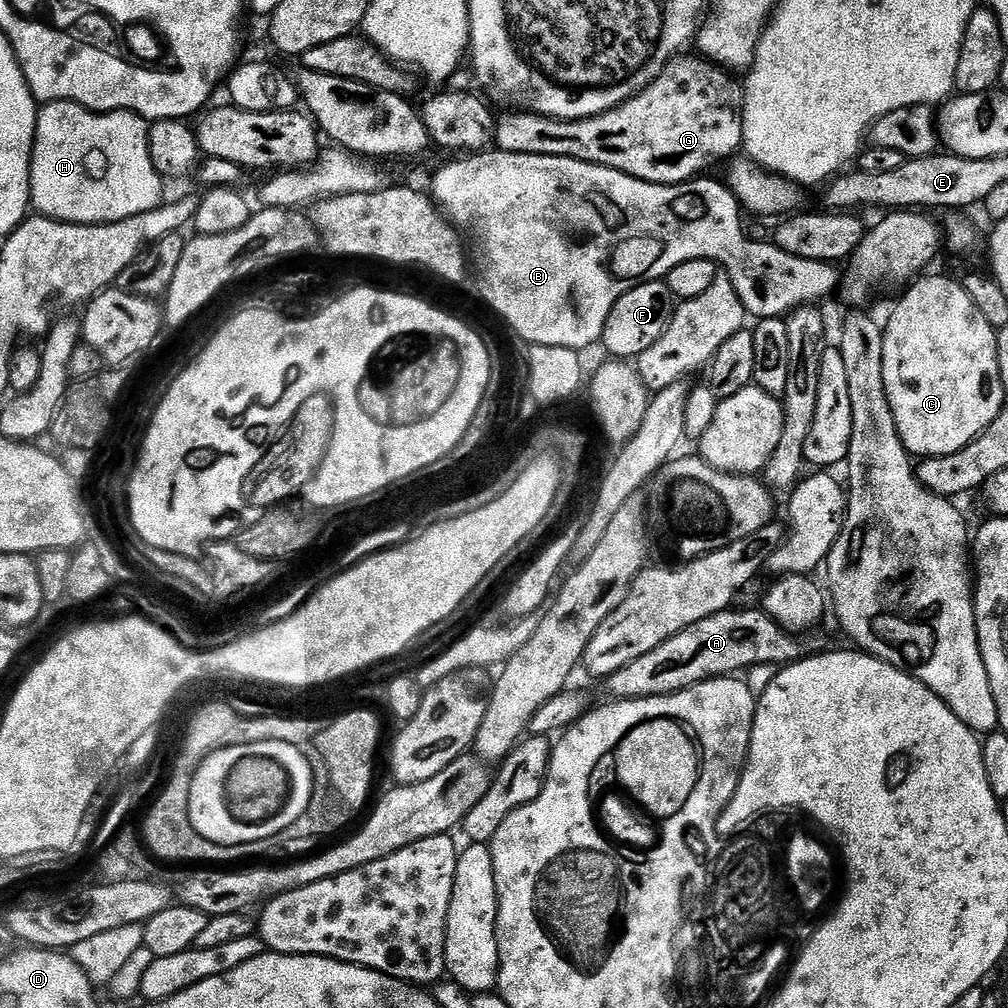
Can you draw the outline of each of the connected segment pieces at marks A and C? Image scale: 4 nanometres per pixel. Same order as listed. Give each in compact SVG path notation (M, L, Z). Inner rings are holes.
M729 610L719 612L710 618L702 618L702 622L694 622L694 626L686 626L678 634L674 634L666 642L660 643L654 650L634 662L628 663L610 677L606 684L614 694L615 699L643 699L645 696L671 695L673 692L681 692L683 688L689 688L700 684L704 680L719 678L729 674L736 674L741 670L747 670L756 664L774 664L777 666L795 662L805 655L803 639L795 638L791 633L784 631L773 622L763 610L756 612L736 612Z
M927 276L907 285L906 291L903 293L905 296L897 302L888 324L883 325L882 374L886 382L886 398L890 402L890 410L894 410L894 426L898 430L900 441L904 444L904 449L916 458L949 456L962 450L975 436L981 436L986 430L986 426L990 426L990 422L994 422L994 418L998 418L998 414L1006 407L1006 393L1002 390L1002 378L998 374L997 329L992 328L990 322L986 322L986 318L982 318L982 314L978 314L978 306L974 306L974 302L970 302L970 294L966 294L964 285L959 279L951 280L948 276Z

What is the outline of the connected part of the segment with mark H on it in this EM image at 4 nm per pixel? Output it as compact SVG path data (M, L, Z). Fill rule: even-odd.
M54 100L45 103L36 114L36 137L32 147L32 169L30 170L30 190L32 191L31 207L47 220L61 220L63 224L113 224L122 222L134 214L146 214L165 203L164 184L161 174L154 170L154 162L148 150L149 121L137 112L91 112L81 104L69 100Z

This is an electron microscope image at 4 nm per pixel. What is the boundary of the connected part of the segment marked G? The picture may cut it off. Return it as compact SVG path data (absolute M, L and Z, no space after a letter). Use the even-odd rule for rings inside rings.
M684 55L673 56L661 70L660 76L652 84L646 85L637 96L623 100L609 112L585 120L554 120L550 116L537 116L534 112L505 111L508 113L496 121L495 147L501 152L569 156L625 172L651 184L685 184L699 177L703 173L700 171L715 160L727 161L741 151L744 142L744 90L741 81L733 78L725 69L695 55Z

